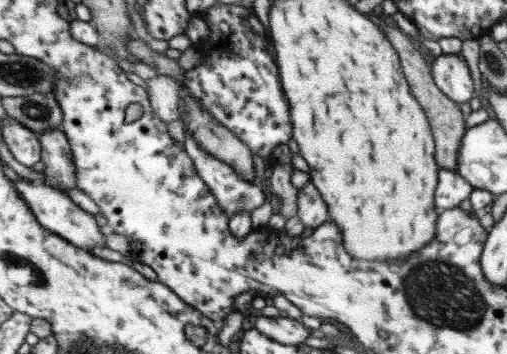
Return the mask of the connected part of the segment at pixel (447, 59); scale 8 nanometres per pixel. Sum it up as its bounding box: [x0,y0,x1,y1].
[430,53,472,104]

